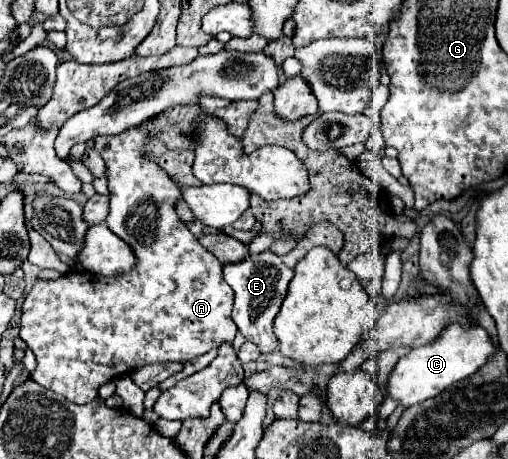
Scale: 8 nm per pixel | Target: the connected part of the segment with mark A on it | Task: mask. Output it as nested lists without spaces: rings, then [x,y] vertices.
[[[133,126],[117,136],[99,136],[93,144],[107,166],[105,176],[111,202],[105,222],[133,248],[137,256],[135,270],[108,278],[71,270],[57,280],[37,280],[23,302],[19,336],[37,356],[37,370],[31,372],[31,378],[75,404],[91,402],[101,384],[119,378],[129,370],[153,362],[185,364],[191,358],[217,348],[221,342],[233,342],[237,332],[235,322],[231,322],[231,288],[223,282],[219,260],[215,260],[215,256],[211,256],[179,220],[175,206],[183,200],[181,190],[171,182],[167,172],[145,154],[145,144],[151,138],[155,138],[151,132]]]

